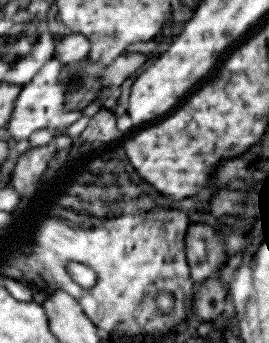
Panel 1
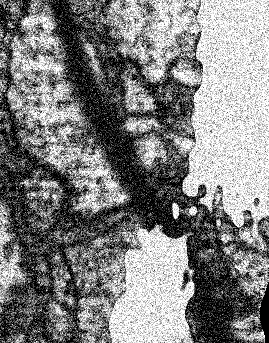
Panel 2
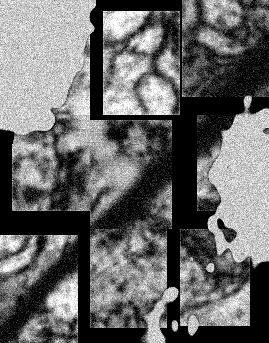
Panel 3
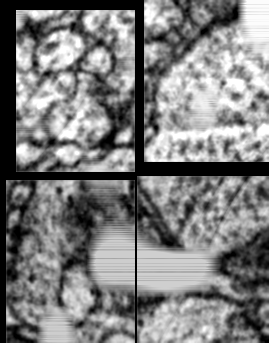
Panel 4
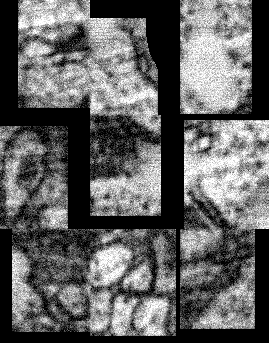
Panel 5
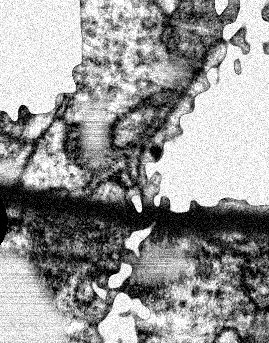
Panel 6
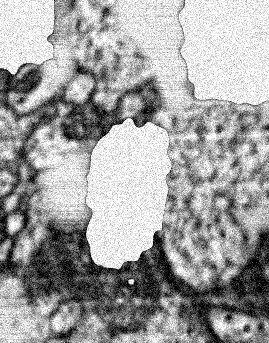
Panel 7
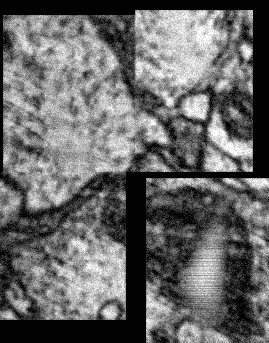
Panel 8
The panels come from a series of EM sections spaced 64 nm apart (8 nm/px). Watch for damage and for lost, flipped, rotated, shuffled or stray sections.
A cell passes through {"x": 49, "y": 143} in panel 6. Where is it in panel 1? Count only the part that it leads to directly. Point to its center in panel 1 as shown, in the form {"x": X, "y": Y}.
{"x": 42, "y": 103}

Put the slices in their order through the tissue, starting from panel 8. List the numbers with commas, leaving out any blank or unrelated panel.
8, 2, 1, 6, 7, 4, 5, 3

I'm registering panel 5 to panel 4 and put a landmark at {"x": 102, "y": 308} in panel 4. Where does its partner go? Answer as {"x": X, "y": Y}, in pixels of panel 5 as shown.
{"x": 47, "y": 184}

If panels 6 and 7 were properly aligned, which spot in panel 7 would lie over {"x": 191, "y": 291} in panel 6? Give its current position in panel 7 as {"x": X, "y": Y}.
{"x": 169, "y": 323}

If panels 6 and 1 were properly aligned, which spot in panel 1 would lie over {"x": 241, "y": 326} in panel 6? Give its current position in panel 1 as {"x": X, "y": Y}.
{"x": 181, "y": 291}

